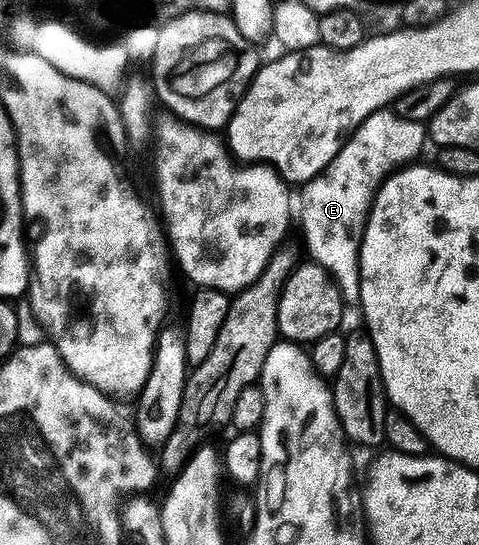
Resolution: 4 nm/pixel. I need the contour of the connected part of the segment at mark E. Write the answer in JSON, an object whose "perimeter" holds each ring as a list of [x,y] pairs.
{"perimeter":[[[394,110],[375,111],[343,140],[337,157],[317,177],[302,184],[303,239],[312,260],[324,267],[339,291],[344,304],[359,302],[359,246],[371,200],[392,171],[410,164],[427,143],[427,129],[420,120],[402,118]]]}

